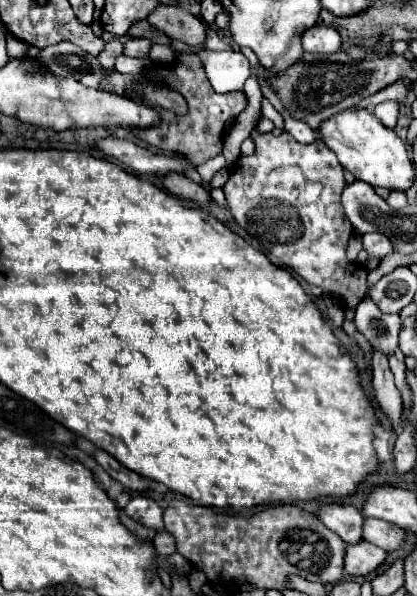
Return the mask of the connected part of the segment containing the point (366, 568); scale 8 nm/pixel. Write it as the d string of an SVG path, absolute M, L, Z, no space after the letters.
M361 541L359 545L347 545L345 571L355 577L365 577L373 573L385 559L387 559L387 551L367 541Z

